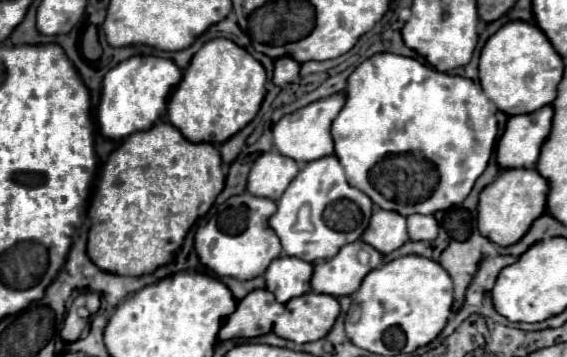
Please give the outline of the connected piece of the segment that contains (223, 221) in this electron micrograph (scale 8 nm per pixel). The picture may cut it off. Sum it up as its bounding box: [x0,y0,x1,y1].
[195,193,281,279]

